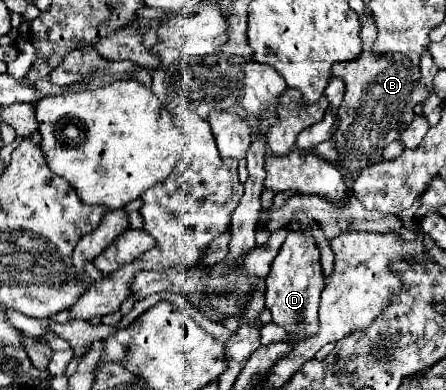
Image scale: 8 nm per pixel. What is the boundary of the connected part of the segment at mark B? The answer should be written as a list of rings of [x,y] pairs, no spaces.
[[[367,19],[363,23],[361,37],[363,53],[357,59],[349,63],[337,63],[331,69],[331,77],[339,77],[345,81],[345,97],[337,113],[339,127],[331,135],[331,143],[339,153],[337,163],[347,175],[359,173],[363,165],[383,161],[385,145],[401,137],[401,133],[415,117],[413,107],[427,97],[427,89],[419,83],[419,67],[411,65],[407,57],[385,57],[373,53],[373,41],[377,37],[377,31],[373,29],[373,19]]]

